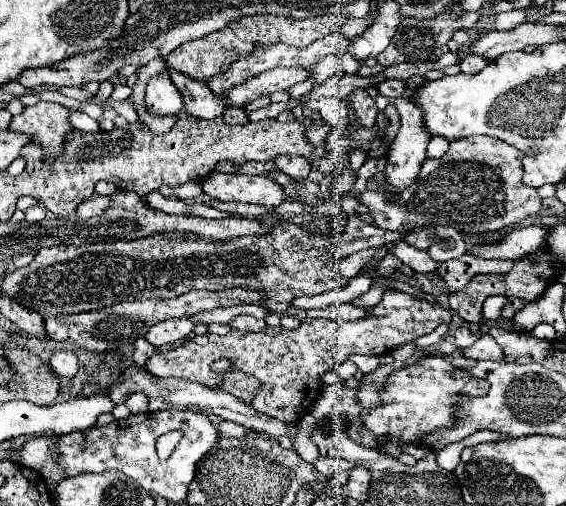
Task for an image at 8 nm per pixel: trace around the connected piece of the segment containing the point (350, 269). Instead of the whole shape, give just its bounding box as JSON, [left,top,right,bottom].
[341,249,377,281]

